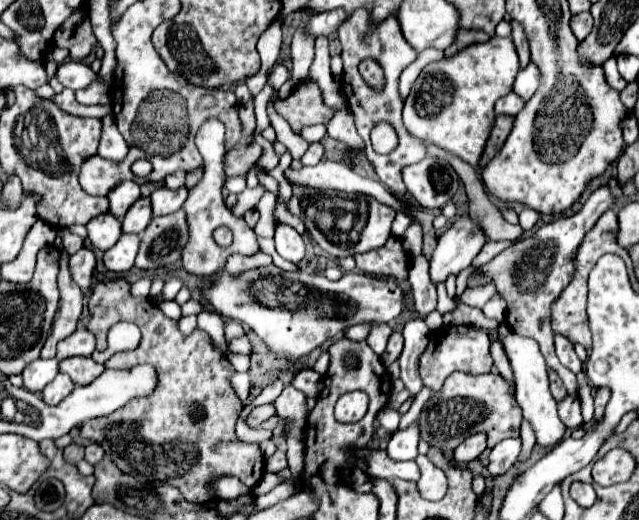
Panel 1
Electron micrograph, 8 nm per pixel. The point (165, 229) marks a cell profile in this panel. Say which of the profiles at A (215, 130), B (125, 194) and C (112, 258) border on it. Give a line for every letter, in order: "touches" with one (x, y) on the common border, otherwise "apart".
A: touches (188, 233)
B: apart
C: touches (137, 252)

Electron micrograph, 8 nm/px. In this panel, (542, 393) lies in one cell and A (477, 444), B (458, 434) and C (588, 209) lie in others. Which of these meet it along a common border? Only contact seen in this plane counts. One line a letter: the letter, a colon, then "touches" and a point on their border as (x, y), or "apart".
A: apart
B: touches (517, 402)
C: touches (535, 341)

